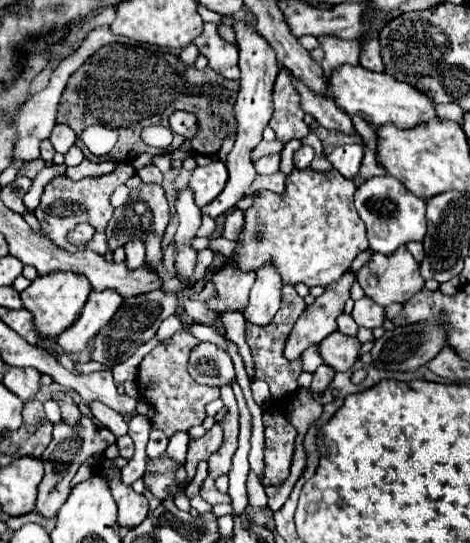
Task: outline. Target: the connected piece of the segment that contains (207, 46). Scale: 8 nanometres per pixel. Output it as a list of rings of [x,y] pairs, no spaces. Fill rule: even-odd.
[[[203,23],[203,33],[195,39],[199,53],[209,59],[209,67],[227,79],[239,77],[237,55],[239,49],[227,41],[223,41],[217,33],[215,23]]]

